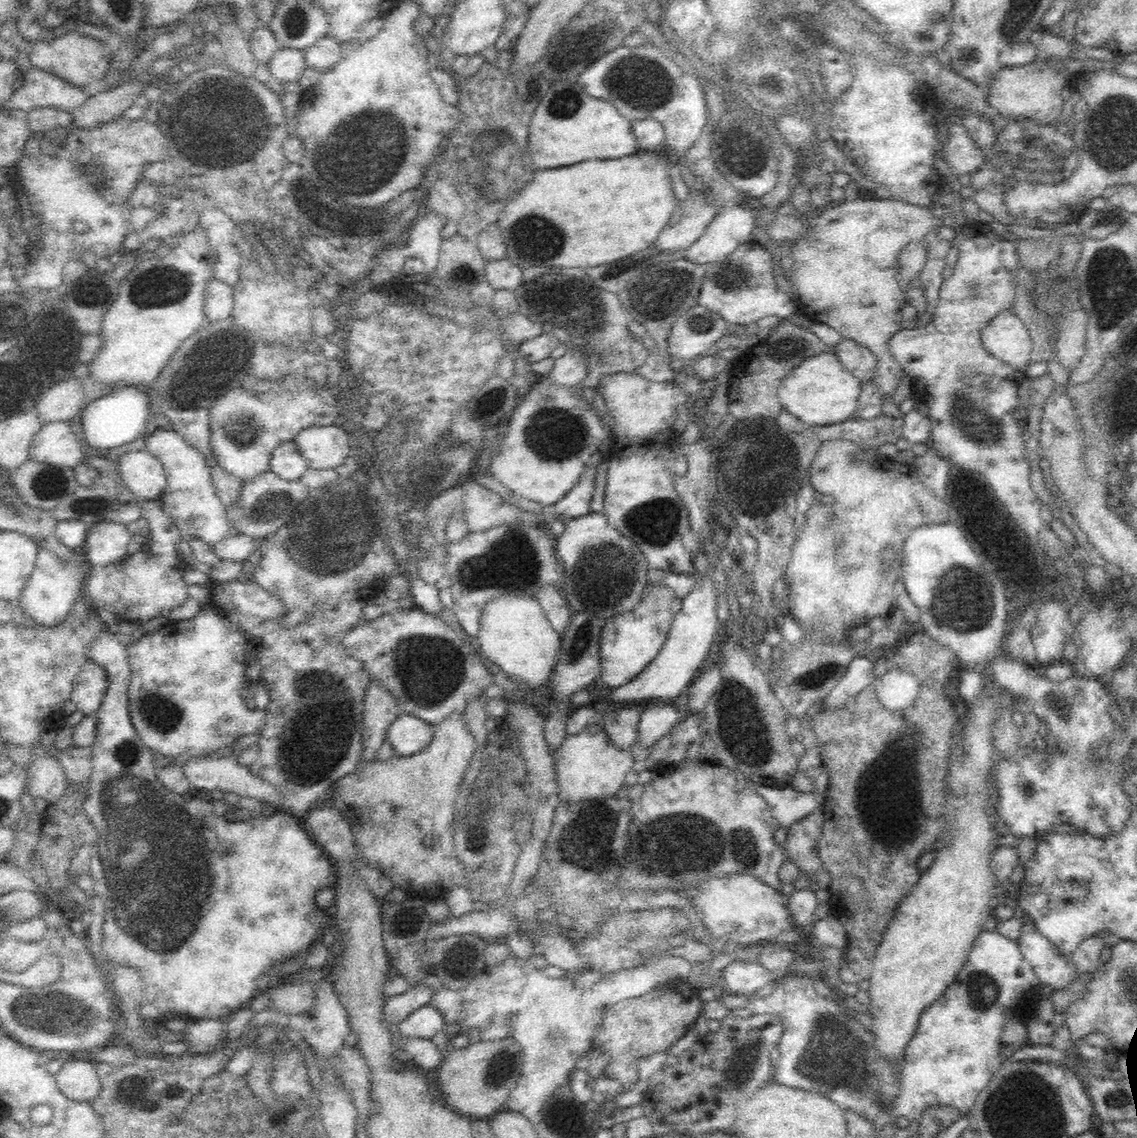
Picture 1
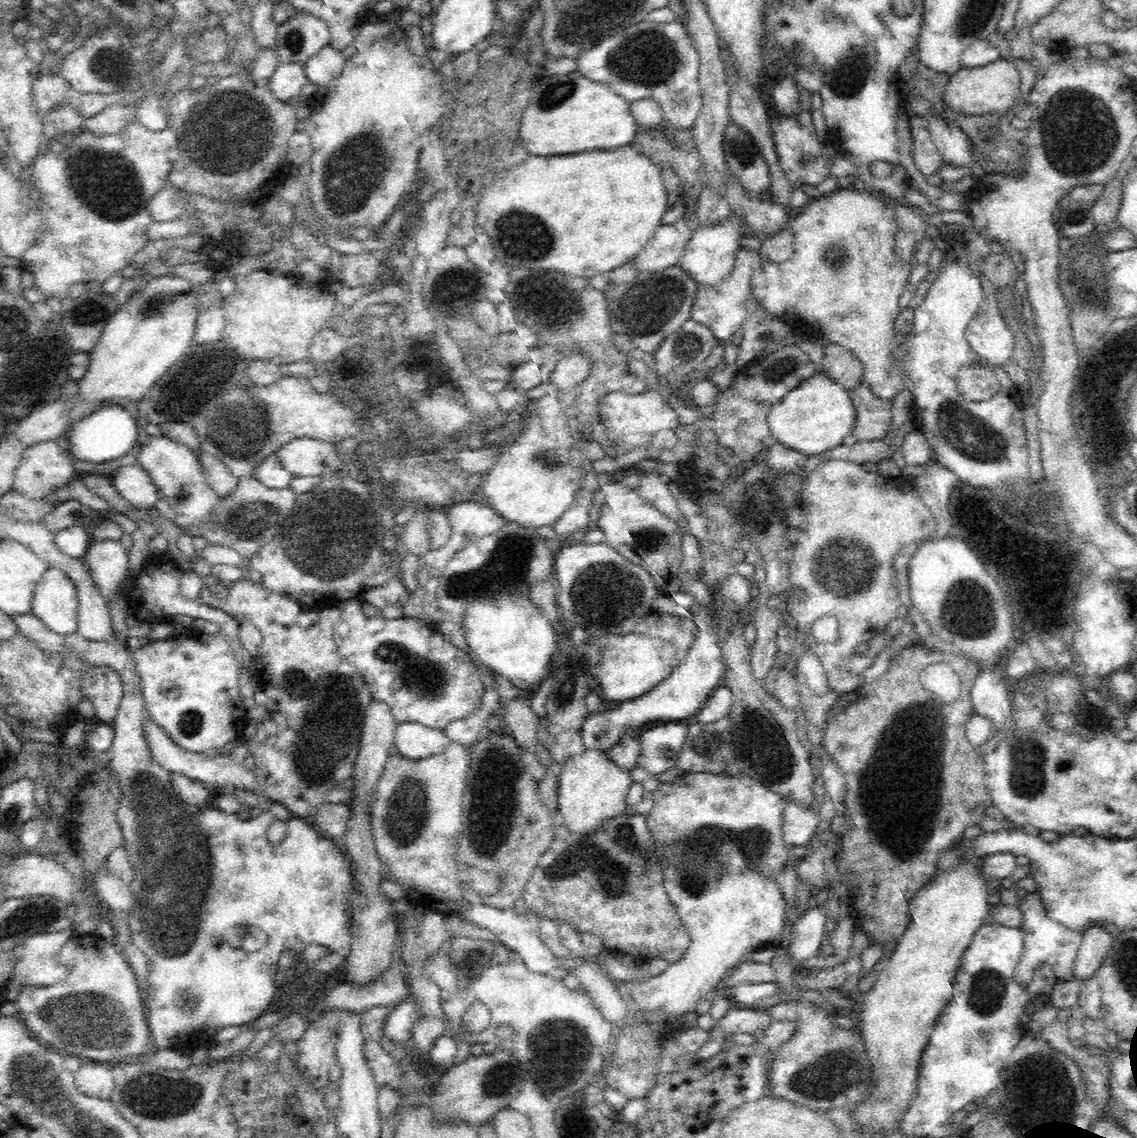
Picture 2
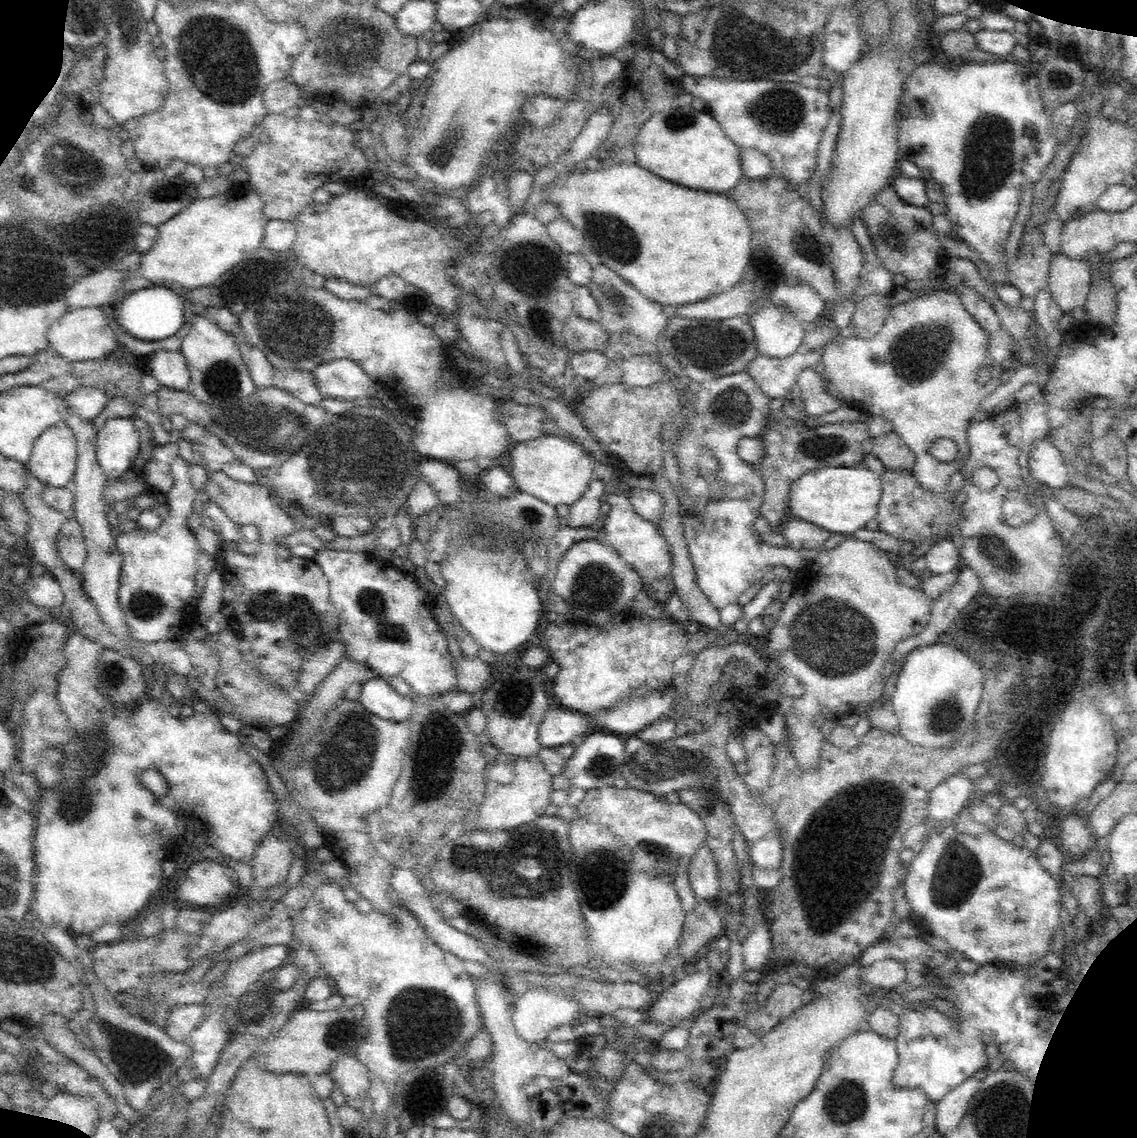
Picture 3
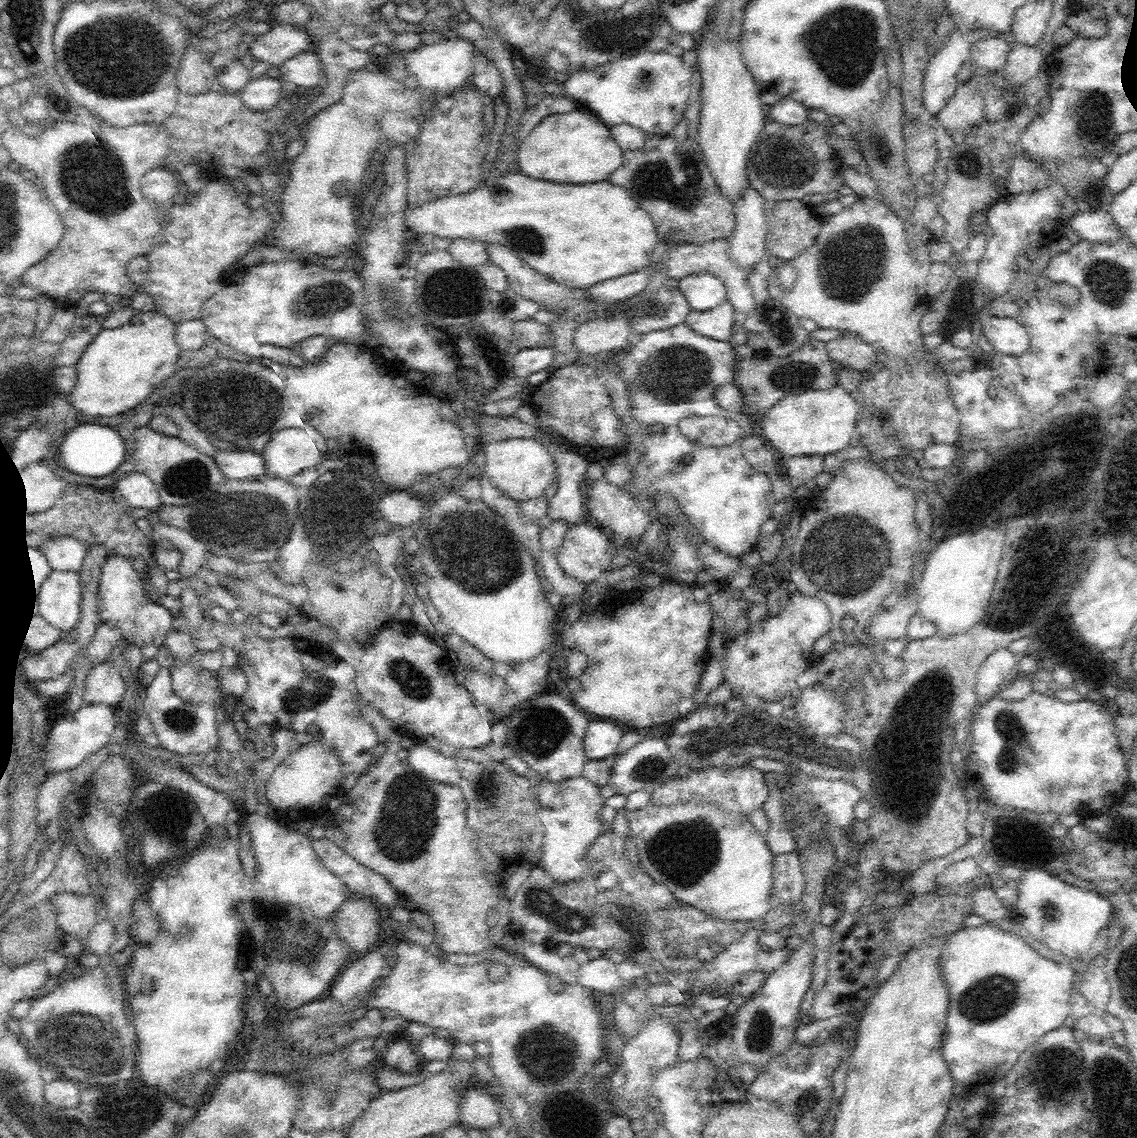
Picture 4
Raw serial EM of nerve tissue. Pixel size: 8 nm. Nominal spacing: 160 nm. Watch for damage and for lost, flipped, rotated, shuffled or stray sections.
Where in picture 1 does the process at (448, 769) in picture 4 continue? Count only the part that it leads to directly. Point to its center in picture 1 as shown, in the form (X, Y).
(409, 735)

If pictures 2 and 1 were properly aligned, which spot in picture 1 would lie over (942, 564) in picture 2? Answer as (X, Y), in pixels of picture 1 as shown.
(940, 553)

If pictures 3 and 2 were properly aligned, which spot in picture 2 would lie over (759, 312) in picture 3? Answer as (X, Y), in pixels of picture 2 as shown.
(681, 258)

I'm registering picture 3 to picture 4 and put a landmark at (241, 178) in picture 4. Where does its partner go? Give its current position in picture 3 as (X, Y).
(364, 104)

